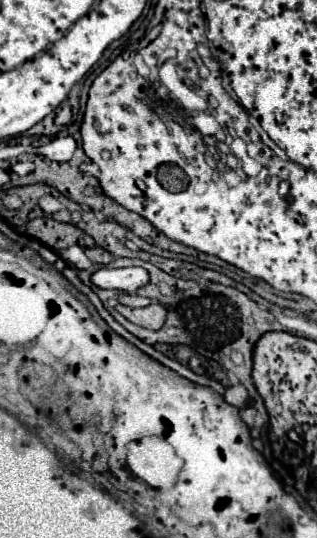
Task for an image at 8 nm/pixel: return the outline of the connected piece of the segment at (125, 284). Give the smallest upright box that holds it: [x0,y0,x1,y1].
[90,267,148,293]

